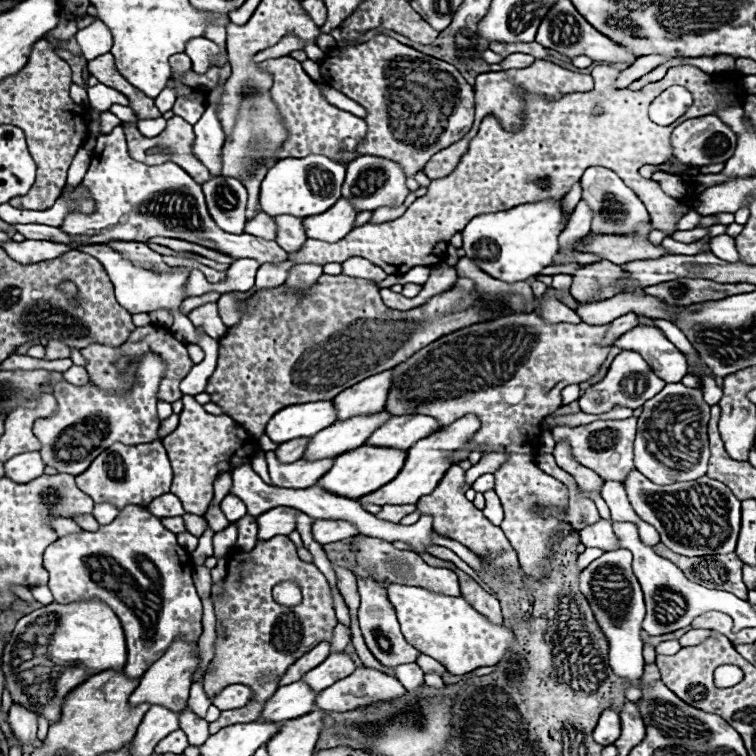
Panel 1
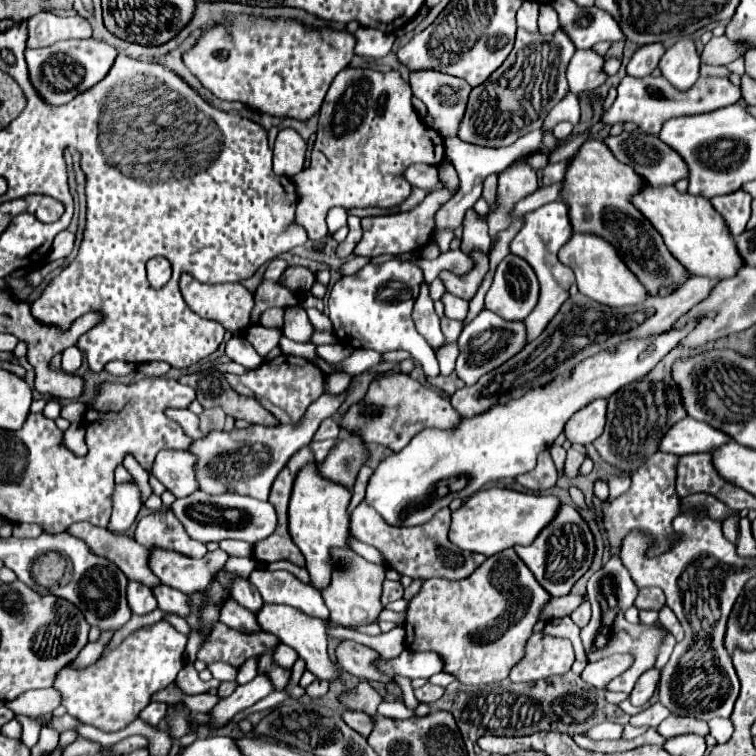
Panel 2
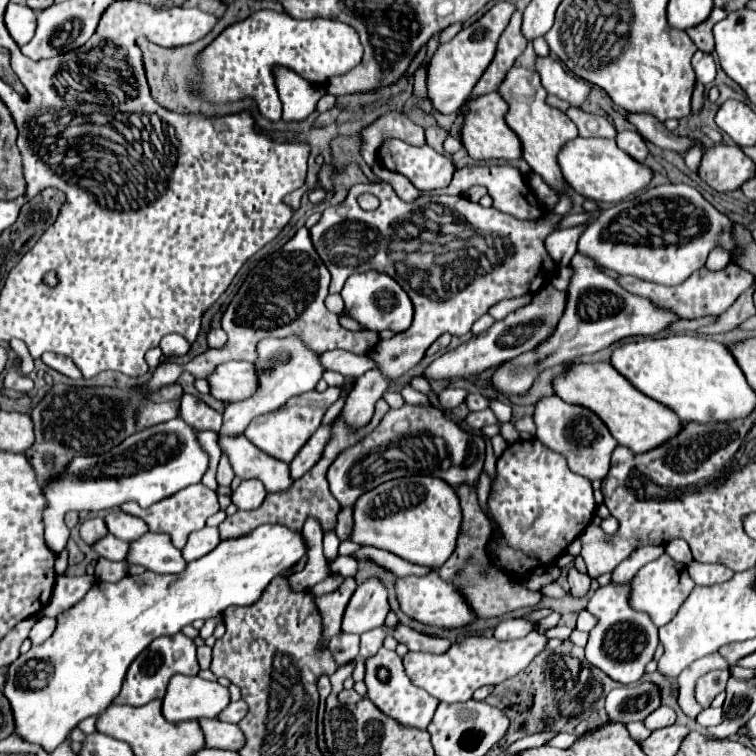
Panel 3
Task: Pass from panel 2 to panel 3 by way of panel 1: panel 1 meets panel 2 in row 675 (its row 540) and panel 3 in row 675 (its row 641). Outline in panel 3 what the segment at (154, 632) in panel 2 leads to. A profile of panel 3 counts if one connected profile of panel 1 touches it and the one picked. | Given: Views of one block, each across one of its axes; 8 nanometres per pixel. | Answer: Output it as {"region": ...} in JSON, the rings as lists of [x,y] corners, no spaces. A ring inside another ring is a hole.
{"region":[[[178,632],[174,636],[156,638],[142,654],[138,654],[138,658],[134,660],[134,664],[130,664],[126,680],[124,680],[124,686],[122,686],[120,694],[114,698],[114,704],[142,706],[142,704],[148,704],[150,700],[164,698],[164,688],[166,688],[168,680],[174,674],[196,676],[199,670],[196,645],[192,639],[185,636],[182,632]]]}

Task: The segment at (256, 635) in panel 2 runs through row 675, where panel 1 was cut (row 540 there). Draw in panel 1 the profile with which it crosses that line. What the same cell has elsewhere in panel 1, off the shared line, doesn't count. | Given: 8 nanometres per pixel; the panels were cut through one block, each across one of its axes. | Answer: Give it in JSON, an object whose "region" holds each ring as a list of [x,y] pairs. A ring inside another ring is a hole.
{"region":[[[274,536],[266,542],[258,542],[250,552],[234,550],[228,560],[228,574],[222,584],[222,592],[220,592],[220,596],[212,596],[212,604],[214,604],[216,620],[220,620],[220,626],[226,636],[216,638],[216,642],[214,642],[212,670],[204,676],[204,688],[212,700],[212,696],[218,690],[222,690],[224,686],[240,682],[244,686],[252,686],[252,702],[246,704],[244,708],[222,711],[219,719],[209,724],[211,735],[226,726],[236,724],[236,722],[254,722],[256,718],[260,718],[262,706],[278,688],[278,682],[280,682],[282,674],[288,670],[288,666],[292,666],[302,654],[306,654],[306,650],[312,650],[318,642],[324,642],[324,640],[332,642],[332,630],[338,624],[326,578],[314,564],[302,562],[298,558],[296,546],[288,540],[288,536]],[[286,580],[296,582],[302,590],[304,598],[298,606],[284,608],[284,606],[276,604],[272,598],[272,584],[280,584]]]}

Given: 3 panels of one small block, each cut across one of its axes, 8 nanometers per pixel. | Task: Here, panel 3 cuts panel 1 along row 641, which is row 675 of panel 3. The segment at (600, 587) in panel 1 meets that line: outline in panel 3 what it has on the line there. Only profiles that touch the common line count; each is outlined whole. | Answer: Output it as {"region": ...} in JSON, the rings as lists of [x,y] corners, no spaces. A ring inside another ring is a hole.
{"region":[[[600,586],[588,602],[588,610],[598,618],[598,624],[590,630],[586,644],[586,658],[620,684],[634,684],[642,678],[646,664],[652,660],[658,646],[658,628],[646,618],[646,614],[630,610],[628,586]]]}

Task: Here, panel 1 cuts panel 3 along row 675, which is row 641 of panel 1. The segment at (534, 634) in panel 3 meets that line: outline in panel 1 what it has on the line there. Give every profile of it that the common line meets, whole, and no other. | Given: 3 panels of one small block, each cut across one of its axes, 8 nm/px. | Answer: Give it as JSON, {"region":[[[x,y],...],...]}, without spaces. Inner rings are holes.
{"region":[[[384,584],[390,602],[398,612],[398,622],[406,642],[438,660],[452,674],[468,674],[482,666],[498,664],[508,650],[512,650],[516,636],[504,624],[492,624],[486,616],[476,612],[462,596],[434,594],[420,586]]]}

